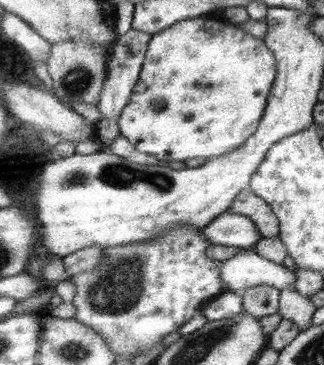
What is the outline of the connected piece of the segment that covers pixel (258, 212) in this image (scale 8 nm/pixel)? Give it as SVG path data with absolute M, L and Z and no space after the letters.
M250 189L237 194L230 210L240 215L249 216L262 238L278 237L279 223L271 207Z

